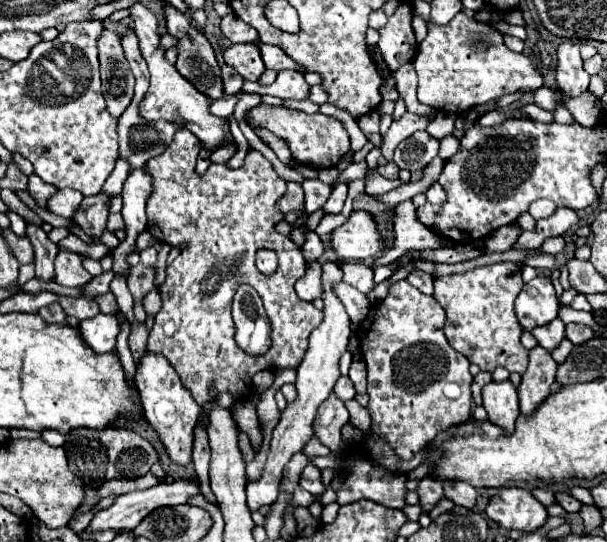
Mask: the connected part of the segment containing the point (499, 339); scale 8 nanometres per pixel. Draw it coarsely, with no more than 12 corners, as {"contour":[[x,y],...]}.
{"contour":[[517,263],[435,279],[455,351],[525,373]]}

